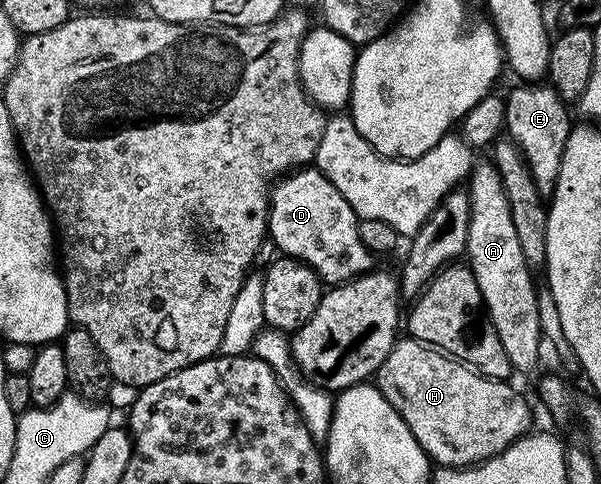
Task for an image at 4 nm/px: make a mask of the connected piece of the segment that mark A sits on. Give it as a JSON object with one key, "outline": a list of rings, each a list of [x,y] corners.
{"outline":[[[491,162],[474,163],[467,180],[467,191],[467,267],[475,274],[475,282],[479,282],[485,311],[489,313],[489,320],[495,326],[495,334],[499,334],[499,342],[503,342],[507,358],[511,358],[511,366],[518,373],[529,372],[541,356],[543,342],[539,306],[536,305],[538,285],[533,284],[534,273],[523,258],[523,246],[519,246],[519,234],[515,234],[515,222],[511,222],[511,206],[507,202],[507,194],[503,190],[497,167]]]}

